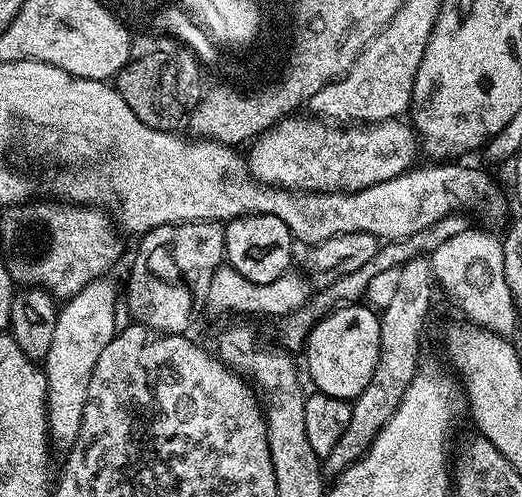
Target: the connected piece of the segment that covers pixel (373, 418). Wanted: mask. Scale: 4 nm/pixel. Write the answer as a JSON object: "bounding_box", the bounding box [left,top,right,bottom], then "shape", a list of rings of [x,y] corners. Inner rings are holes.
{"bounding_box":[323,257,434,477],"shape":[[[420,257],[407,261],[400,267],[399,289],[392,298],[391,305],[380,312],[381,320],[381,352],[375,365],[375,373],[363,389],[363,393],[352,400],[351,421],[347,421],[347,429],[343,429],[343,437],[339,437],[339,445],[324,456],[323,471],[326,476],[336,477],[353,463],[358,463],[377,434],[387,425],[387,421],[395,412],[399,401],[403,401],[403,393],[407,393],[409,382],[419,370],[417,350],[421,347],[421,330],[425,327],[425,318],[429,315],[429,298],[434,287],[433,267],[428,258]]]}

